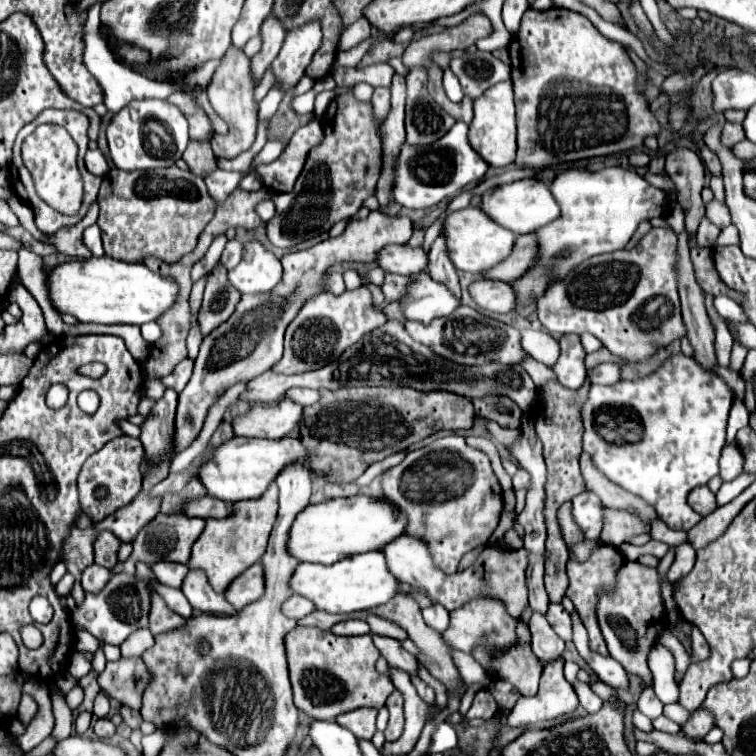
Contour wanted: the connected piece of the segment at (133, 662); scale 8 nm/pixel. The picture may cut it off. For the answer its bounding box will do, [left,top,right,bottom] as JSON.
[99,658,149,710]

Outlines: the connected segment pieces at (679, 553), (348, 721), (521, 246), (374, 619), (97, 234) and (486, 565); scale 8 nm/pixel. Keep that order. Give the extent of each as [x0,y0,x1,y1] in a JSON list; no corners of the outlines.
[[669,542,695,582],[337,708,377,740],[483,234,537,282],[367,614,407,640],[83,224,103,254],[381,536,527,618]]

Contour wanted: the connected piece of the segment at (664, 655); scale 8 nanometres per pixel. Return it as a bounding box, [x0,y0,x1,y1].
[649,644,679,704]

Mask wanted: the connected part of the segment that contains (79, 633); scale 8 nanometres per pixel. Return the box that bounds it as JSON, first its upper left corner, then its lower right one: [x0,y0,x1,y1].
[73,630,97,652]

